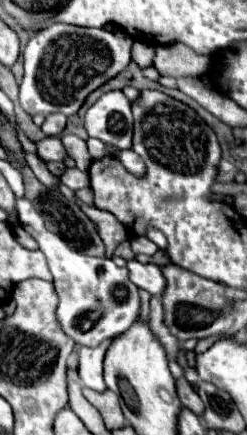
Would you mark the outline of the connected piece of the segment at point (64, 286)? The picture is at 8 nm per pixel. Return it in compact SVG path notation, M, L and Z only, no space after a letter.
M27 198L17 200L17 212L21 226L39 242L39 250L47 256L53 284L59 296L57 320L65 334L83 346L97 346L107 338L119 336L129 330L139 318L139 288L129 280L129 270L119 268L111 258L95 258L81 254L65 244L61 236L49 232L41 220L41 214Z

